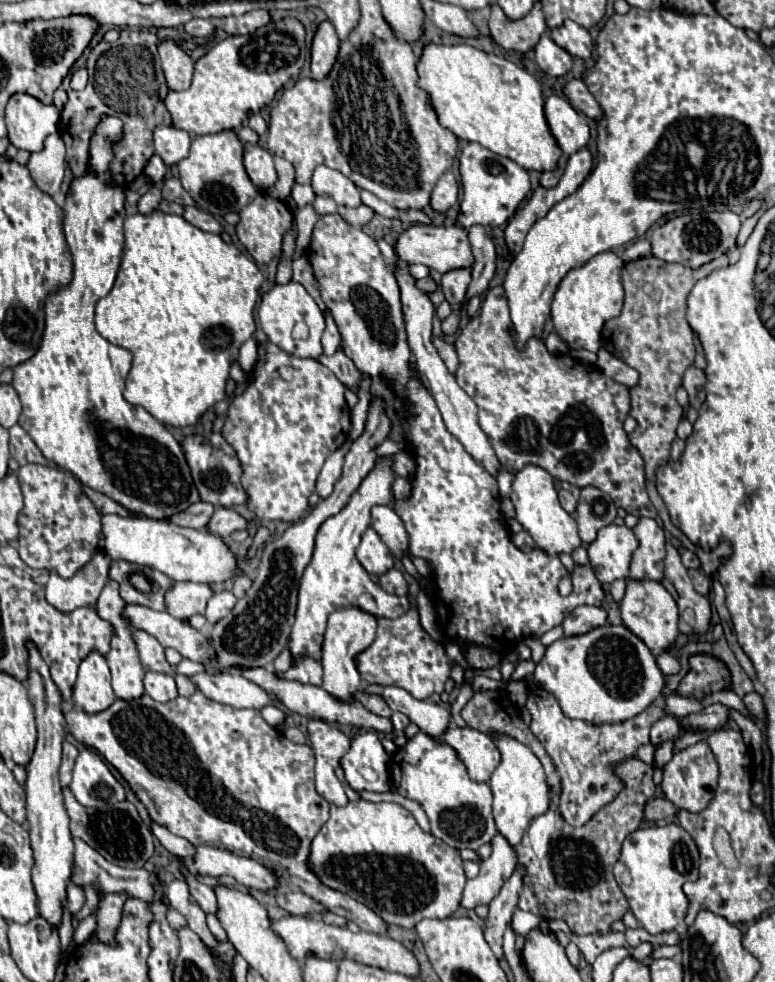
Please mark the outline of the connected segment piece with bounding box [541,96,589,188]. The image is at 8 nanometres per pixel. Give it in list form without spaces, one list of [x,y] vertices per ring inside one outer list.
[[[549,96],[545,100],[545,118],[557,146],[563,150],[557,168],[541,174],[541,186],[551,188],[557,186],[569,156],[589,142],[589,126],[585,116],[579,114],[563,96]]]

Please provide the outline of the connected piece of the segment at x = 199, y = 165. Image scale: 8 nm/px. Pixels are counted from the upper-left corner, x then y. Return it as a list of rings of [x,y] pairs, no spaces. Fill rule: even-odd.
[[[223,130],[195,138],[191,142],[189,156],[179,162],[179,174],[183,188],[191,194],[195,204],[201,210],[211,212],[213,216],[239,212],[257,196],[257,190],[243,168],[243,142],[239,140],[235,130]]]

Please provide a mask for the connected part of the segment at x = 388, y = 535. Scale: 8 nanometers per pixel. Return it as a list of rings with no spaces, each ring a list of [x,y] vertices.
[[[375,506],[371,510],[371,514],[373,514],[371,526],[379,534],[379,538],[387,544],[391,554],[397,556],[399,560],[405,554],[409,554],[409,538],[407,538],[405,526],[403,526],[401,518],[393,512],[393,508],[391,506]]]

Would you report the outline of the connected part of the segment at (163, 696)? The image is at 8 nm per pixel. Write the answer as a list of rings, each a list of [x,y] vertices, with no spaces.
[[[145,672],[145,692],[157,702],[169,702],[177,696],[175,680],[171,674],[161,672]]]

